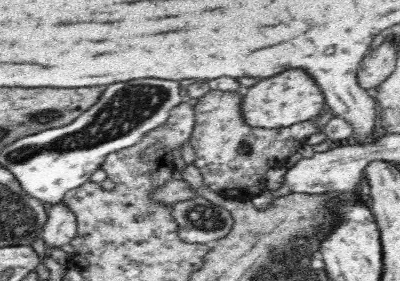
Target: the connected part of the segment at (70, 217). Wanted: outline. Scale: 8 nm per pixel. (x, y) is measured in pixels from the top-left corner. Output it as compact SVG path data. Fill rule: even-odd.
M63 199L46 208L48 219L42 229L42 239L47 249L68 244L77 232L76 213Z

